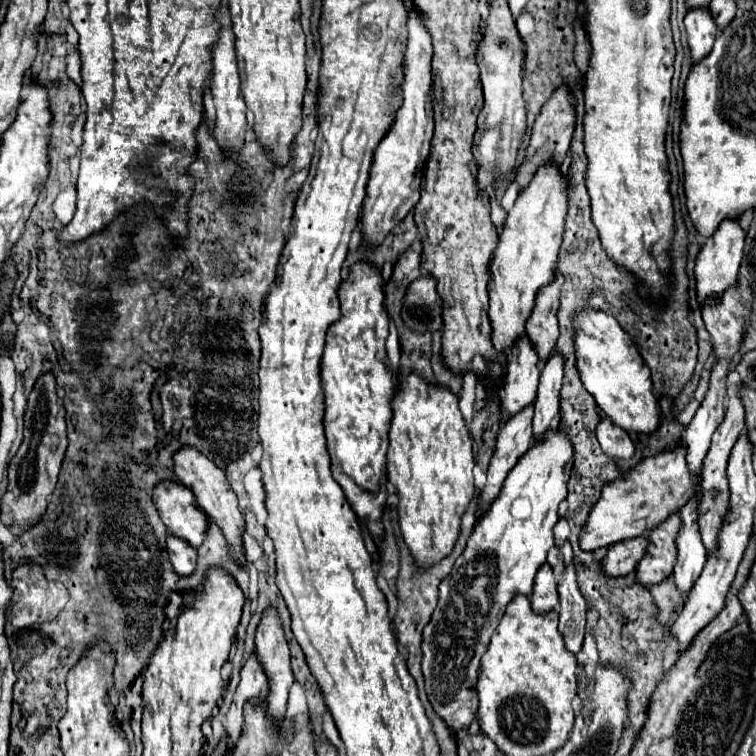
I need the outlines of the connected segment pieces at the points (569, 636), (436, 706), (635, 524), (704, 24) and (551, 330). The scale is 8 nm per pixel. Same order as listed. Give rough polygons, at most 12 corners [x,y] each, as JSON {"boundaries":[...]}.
{"boundaries":[[[571,545],[561,547],[567,575],[559,585],[559,633],[577,655],[587,603],[575,581]],[[563,357],[541,371],[533,445],[439,587],[425,691],[457,735],[507,603],[531,595],[573,469],[549,431]],[[687,447],[605,485],[579,547],[647,535],[693,495]],[[711,11],[685,15],[691,61],[709,55],[719,33]],[[563,277],[539,291],[527,337],[541,363],[559,337]]]}

